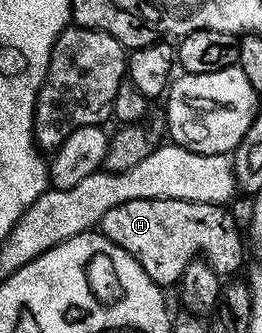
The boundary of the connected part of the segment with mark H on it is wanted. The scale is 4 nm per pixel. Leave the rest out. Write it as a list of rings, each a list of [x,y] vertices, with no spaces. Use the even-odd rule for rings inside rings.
[[[140,199],[139,201],[123,201],[123,205],[115,205],[115,209],[107,209],[99,224],[100,234],[109,239],[116,247],[123,249],[139,265],[143,265],[143,273],[151,277],[162,289],[180,284],[181,277],[193,259],[201,256],[221,277],[229,277],[232,271],[241,267],[245,259],[245,245],[241,241],[241,231],[233,220],[233,215],[219,203],[192,203],[178,199]]]

